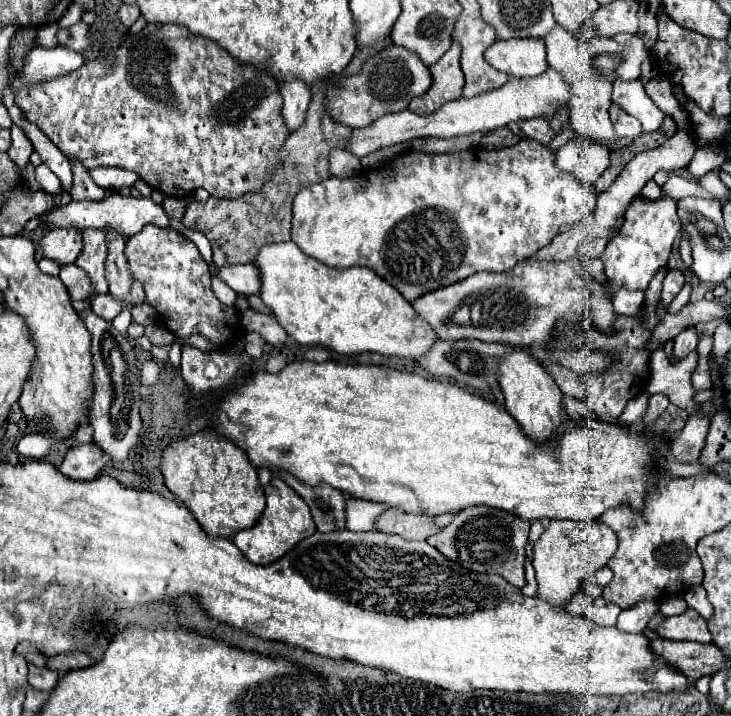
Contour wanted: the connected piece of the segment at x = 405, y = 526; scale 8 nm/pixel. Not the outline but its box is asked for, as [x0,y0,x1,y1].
[377,507,441,541]

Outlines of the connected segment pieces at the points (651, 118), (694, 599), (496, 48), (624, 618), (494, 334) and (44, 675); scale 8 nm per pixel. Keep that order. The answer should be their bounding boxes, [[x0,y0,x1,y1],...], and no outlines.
[[613,79,663,131],[685,585,713,619],[485,39,547,77],[615,599,659,633],[411,259,591,347],[27,663,59,691]]

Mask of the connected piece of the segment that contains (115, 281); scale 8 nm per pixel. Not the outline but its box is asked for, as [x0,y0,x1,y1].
[105,229,133,309]

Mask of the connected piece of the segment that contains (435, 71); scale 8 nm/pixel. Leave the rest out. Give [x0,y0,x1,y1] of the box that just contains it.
[409,41,465,115]

